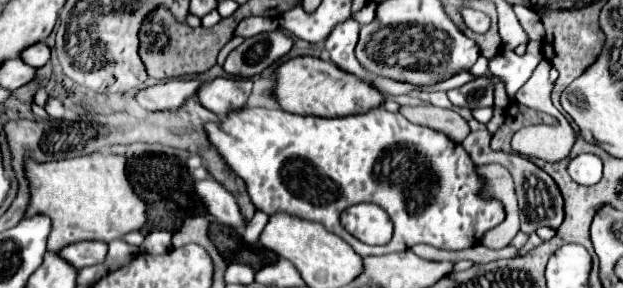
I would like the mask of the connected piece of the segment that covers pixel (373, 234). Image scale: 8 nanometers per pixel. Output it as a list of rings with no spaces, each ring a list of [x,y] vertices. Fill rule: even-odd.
[[[362,202],[358,206],[350,206],[340,216],[342,226],[366,244],[386,244],[394,234],[394,224],[390,216],[370,202]]]

